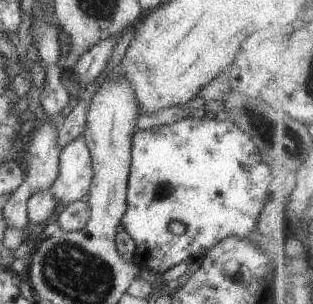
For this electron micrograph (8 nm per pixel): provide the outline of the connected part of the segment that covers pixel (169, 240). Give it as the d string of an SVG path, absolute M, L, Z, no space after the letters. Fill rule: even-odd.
M202 116L201 119L186 117L171 125L160 125L160 127L152 127L151 129L139 130L132 137L132 152L130 157L130 170L128 175L128 184L126 191L126 213L122 217L121 224L124 225L124 230L132 237L135 243L134 263L141 269L150 269L156 273L164 273L169 269L180 264L188 257L203 259L206 253L226 237L237 236L247 237L256 231L256 223L260 217L262 207L266 205L266 201L270 198L272 190L276 186L282 185L282 182L277 176L272 174L270 165L267 165L262 157L261 152L256 147L256 143L252 137L248 137L235 122L231 119L227 121L219 121L218 119L206 119ZM172 221L180 221L185 226L185 233L176 236L168 231L168 225Z

